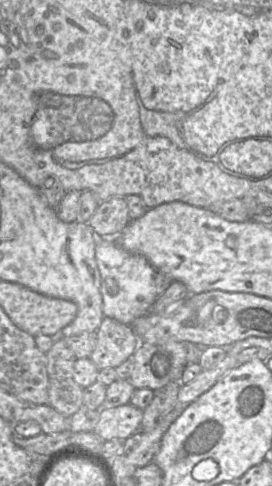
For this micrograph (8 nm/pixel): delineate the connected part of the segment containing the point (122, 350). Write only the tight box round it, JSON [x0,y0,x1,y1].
[90,317,140,370]

